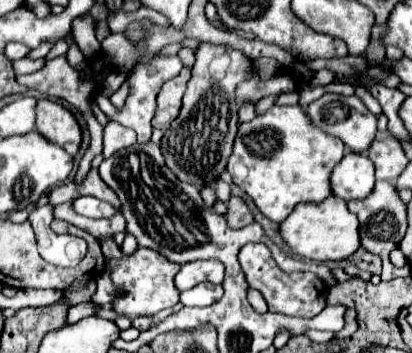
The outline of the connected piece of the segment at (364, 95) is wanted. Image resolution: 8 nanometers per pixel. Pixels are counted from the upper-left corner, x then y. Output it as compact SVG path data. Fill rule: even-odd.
M361 86L355 87L355 94L358 96L365 106L372 112L376 117L382 113L382 108L378 101L365 89Z

